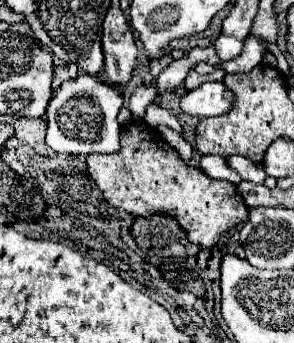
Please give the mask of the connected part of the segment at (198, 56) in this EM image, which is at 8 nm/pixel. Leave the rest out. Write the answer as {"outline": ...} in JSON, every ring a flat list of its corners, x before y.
{"outline":[[207,47,207,49,191,49,187,51,185,57,181,59,175,59,171,61,171,65,167,65,159,77,157,77,157,89,163,89,163,91,175,91,177,87,183,87,183,79,187,77,187,73,191,69,195,69,197,63,209,63,209,65,217,65,219,63,219,57,215,53,215,47]]}

